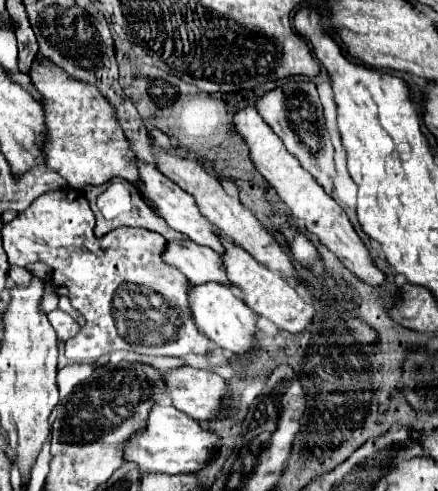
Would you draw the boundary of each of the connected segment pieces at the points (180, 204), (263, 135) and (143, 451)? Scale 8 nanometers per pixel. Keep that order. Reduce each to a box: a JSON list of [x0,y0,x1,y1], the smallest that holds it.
[[138,161,224,255],[234,107,384,285],[124,405,220,475]]

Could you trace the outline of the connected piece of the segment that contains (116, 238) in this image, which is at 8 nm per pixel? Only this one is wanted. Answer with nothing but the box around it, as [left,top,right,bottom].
[2,187,212,363]

